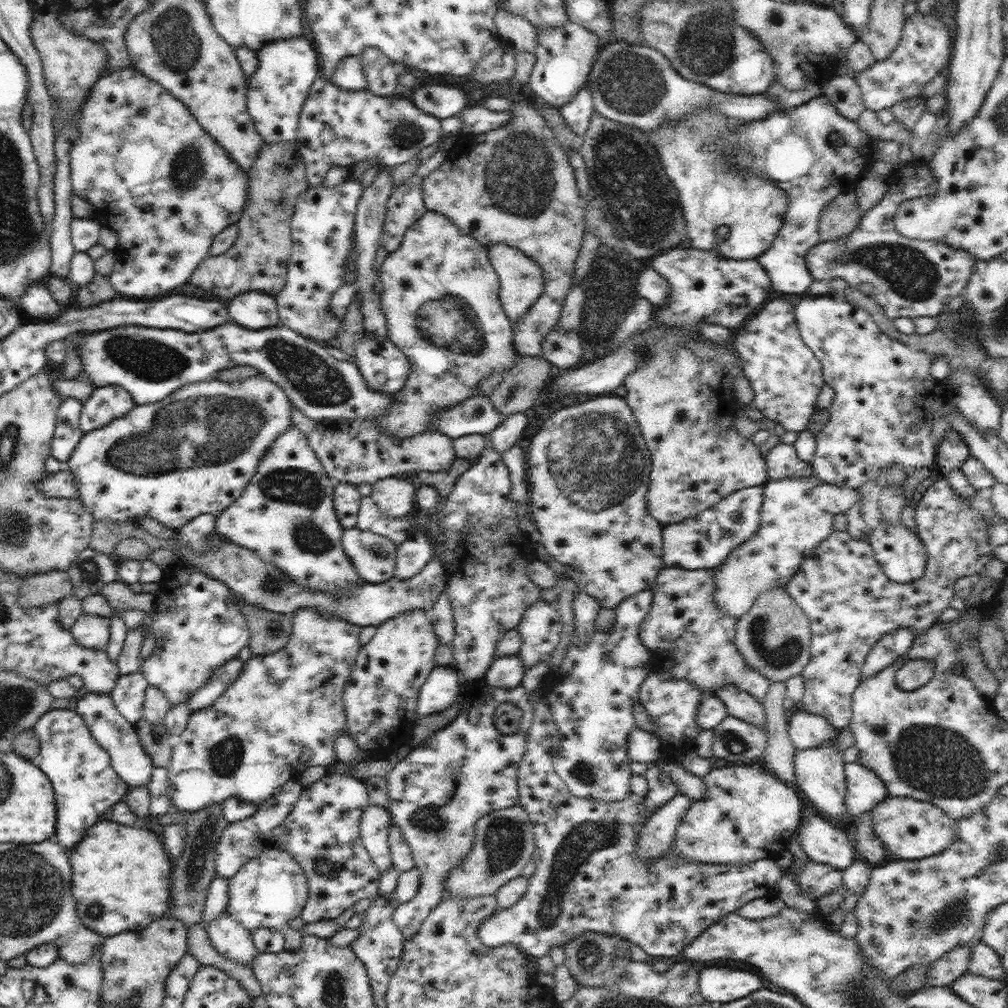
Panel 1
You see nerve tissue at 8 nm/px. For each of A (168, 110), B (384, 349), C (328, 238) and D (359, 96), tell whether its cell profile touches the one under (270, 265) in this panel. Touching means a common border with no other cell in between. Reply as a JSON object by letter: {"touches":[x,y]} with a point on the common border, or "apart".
{"A":{"touches":[246,197]},"B":"apart","C":{"touches":[291,240]},"D":{"touches":[303,162]}}

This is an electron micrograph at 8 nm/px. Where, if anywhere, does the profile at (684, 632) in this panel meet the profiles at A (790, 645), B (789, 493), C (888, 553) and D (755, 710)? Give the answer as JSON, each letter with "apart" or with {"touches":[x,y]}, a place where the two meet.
{"A":{"touches":[743,656]},"B":{"touches":[716,599]},"C":"apart","D":{"touches":[738,689]}}

